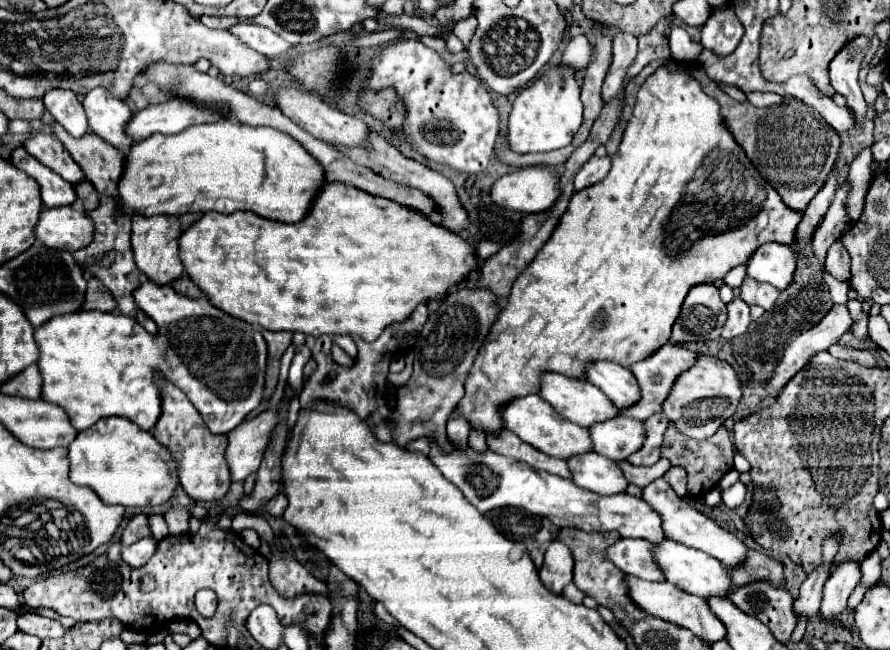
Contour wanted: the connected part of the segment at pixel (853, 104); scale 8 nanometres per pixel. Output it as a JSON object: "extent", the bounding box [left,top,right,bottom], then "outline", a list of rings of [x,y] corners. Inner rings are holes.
{"extent":[830,35,870,121],"outline":[[[858,35],[838,51],[838,55],[830,61],[830,81],[836,93],[842,93],[848,99],[848,107],[854,111],[856,121],[860,121],[866,113],[866,101],[862,97],[858,85],[858,73],[862,69],[862,61],[870,49],[870,39],[866,35]]]}

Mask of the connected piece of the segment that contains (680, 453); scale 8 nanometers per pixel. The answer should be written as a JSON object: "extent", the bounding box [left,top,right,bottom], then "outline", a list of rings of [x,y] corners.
{"extent":[662,425,734,497],"outline":[[[672,425],[666,429],[664,441],[662,441],[662,457],[670,459],[672,465],[680,465],[688,471],[688,495],[690,497],[702,497],[706,495],[710,489],[714,489],[720,479],[734,467],[732,459],[734,459],[734,445],[730,441],[730,435],[724,427],[720,427],[710,439],[704,441],[696,441],[690,439],[686,435],[682,435],[680,431],[676,431]]]}

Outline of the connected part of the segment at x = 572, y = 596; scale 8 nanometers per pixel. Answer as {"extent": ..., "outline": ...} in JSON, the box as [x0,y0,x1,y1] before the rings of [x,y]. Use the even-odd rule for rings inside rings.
{"extent":[562,583,584,603],"outline":[[[570,583],[570,585],[566,585],[566,587],[564,587],[562,597],[564,597],[564,599],[568,599],[568,601],[572,601],[572,603],[582,603],[584,593],[582,593],[574,583]]]}

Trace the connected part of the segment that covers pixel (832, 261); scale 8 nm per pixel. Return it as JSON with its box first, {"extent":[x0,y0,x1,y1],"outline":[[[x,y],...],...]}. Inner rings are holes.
{"extent":[824,239,850,281],"outline":[[[838,239],[838,243],[834,243],[828,249],[828,257],[826,257],[826,265],[824,265],[836,279],[840,281],[850,281],[850,255],[846,251],[846,247],[842,247],[842,241]]]}

